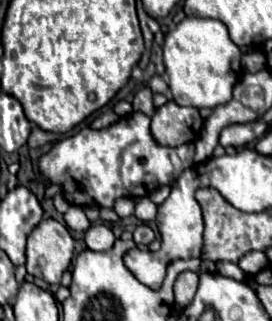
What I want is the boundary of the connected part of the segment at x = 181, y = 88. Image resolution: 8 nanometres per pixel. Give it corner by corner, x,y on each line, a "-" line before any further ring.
182,19
164,41
164,65
174,101
182,107
218,107
232,99
232,87
242,73
240,49
232,43
224,23
216,19

